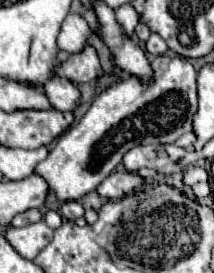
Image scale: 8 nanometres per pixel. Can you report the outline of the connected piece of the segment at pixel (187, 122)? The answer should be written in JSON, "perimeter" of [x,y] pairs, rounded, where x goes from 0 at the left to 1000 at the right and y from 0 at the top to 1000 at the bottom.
{"perimeter":[[[724,205],[706,220],[706,242],[724,264],[706,315],[668,315],[621,278],[575,278],[547,308],[509,315],[435,366],[407,418],[304,491],[285,491],[266,527],[229,549],[229,571],[164,608],[164,637],[182,637],[220,667],[229,711],[266,718],[285,740],[379,733],[547,615],[603,542],[640,527],[808,527],[846,491],[893,484],[902,410],[921,403],[921,264],[902,234],[846,205]]]}

